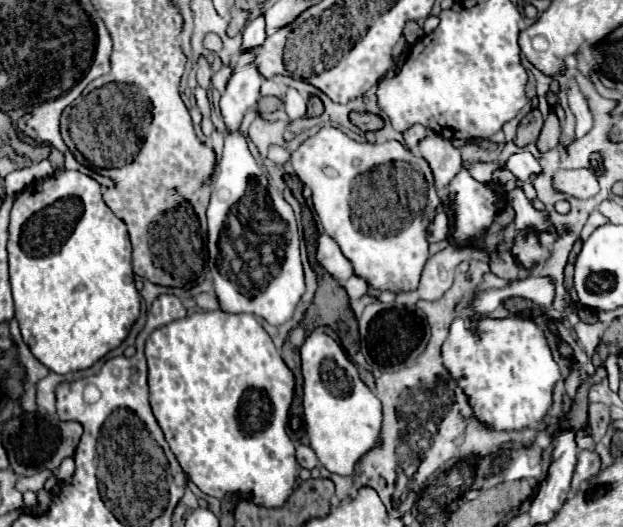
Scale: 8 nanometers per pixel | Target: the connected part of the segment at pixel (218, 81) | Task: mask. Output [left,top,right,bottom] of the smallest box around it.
[210,66,232,92]

